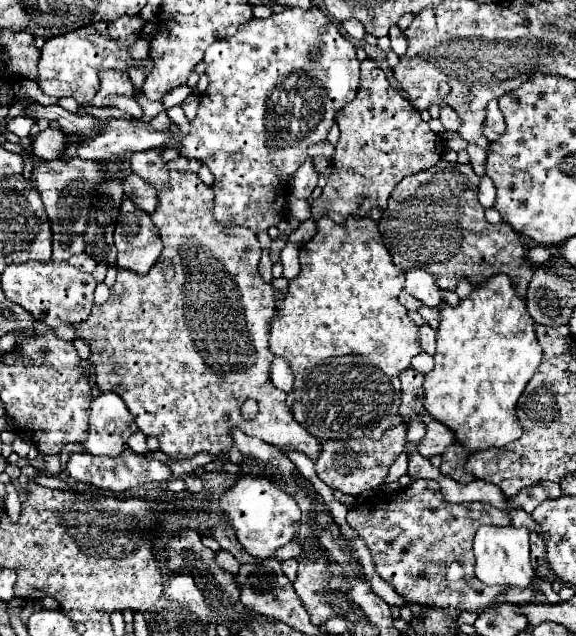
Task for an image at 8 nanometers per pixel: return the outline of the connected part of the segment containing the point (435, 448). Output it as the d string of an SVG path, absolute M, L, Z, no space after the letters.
M430 421L426 425L426 435L418 445L418 451L424 457L432 457L432 455L440 455L448 445L454 443L454 435L450 433L450 429L446 429L442 423L438 421Z

